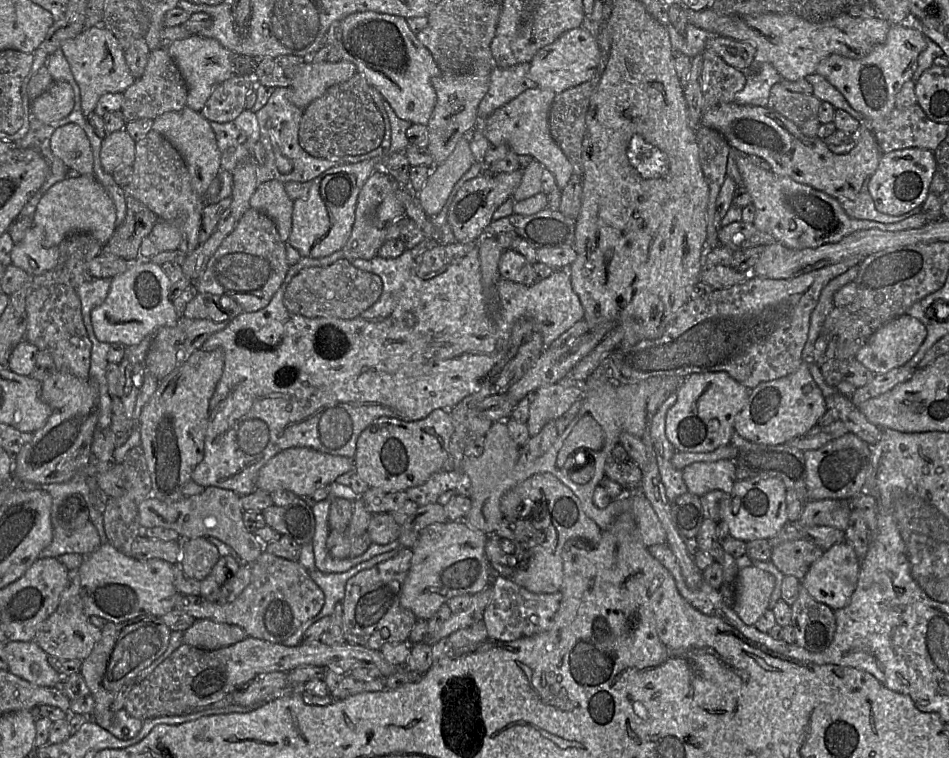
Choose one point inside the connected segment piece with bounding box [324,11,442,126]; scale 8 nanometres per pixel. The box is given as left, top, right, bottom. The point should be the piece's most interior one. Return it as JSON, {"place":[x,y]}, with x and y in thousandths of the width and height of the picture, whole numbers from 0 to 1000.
{"place":[407,69]}

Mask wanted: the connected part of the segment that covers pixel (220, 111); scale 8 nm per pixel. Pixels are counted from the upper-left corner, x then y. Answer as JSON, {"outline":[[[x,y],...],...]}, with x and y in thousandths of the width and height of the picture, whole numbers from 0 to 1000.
{"outline":[[[244,100],[226,116],[211,150],[220,161],[246,160],[258,144],[259,125],[269,112],[266,100]]]}

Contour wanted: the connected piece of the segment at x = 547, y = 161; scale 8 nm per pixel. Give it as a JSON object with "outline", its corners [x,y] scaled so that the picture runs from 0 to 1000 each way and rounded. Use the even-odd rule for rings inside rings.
{"outline":[[[568,115],[554,117],[534,137],[521,145],[511,157],[505,158],[510,158],[509,177],[518,191],[532,190],[536,198],[542,199],[545,204],[560,206],[583,230],[587,247],[592,251],[604,230],[604,220],[579,174],[577,150],[585,124],[586,123],[580,117],[571,117]]]}

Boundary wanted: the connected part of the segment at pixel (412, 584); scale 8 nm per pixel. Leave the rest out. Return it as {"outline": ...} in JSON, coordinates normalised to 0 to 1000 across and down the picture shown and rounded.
{"outline":[[[489,686],[457,690],[446,698],[435,719],[432,749],[421,778],[421,797],[439,817],[451,818],[474,789],[499,786],[516,770],[511,732],[515,706]]]}

